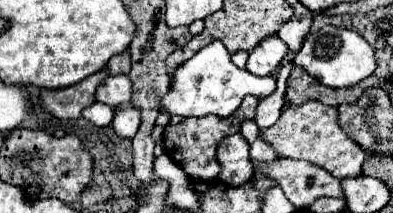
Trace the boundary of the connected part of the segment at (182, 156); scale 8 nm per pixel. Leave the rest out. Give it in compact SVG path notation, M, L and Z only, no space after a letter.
M246 96L240 104L240 108L228 116L228 118L218 118L218 116L202 116L202 118L186 118L180 124L170 124L164 130L164 148L166 154L170 158L176 160L176 164L180 164L186 174L190 178L198 178L198 180L214 180L220 174L220 164L216 158L216 150L220 146L220 142L226 136L232 136L236 132L240 132L242 122L246 120L254 120L256 118L256 106L262 102L262 98L256 96Z

